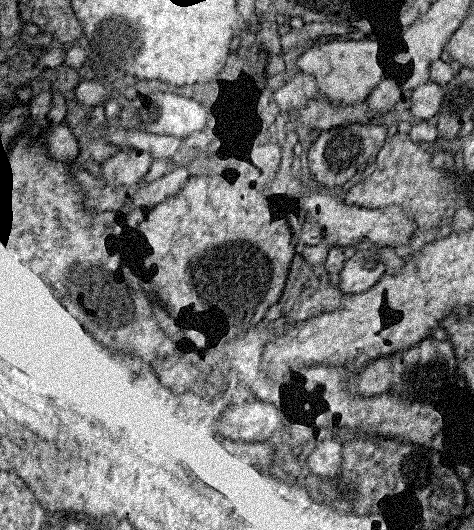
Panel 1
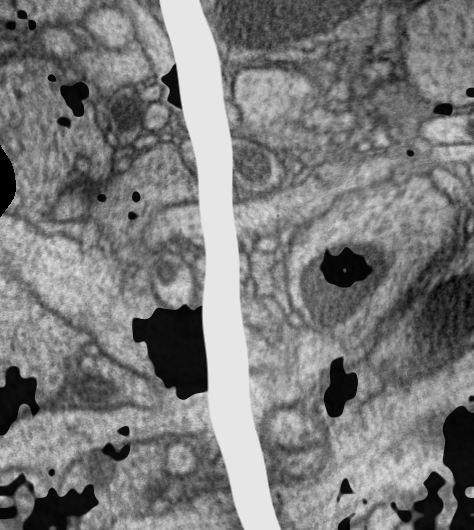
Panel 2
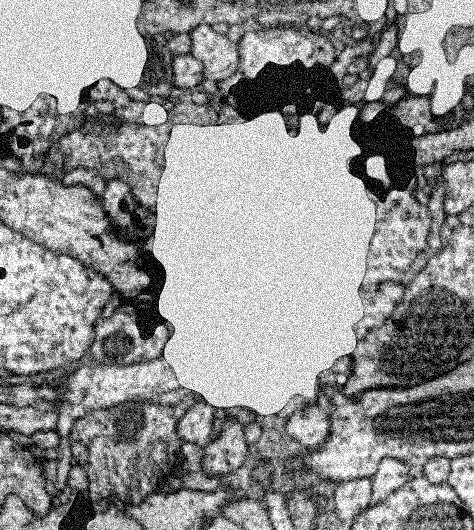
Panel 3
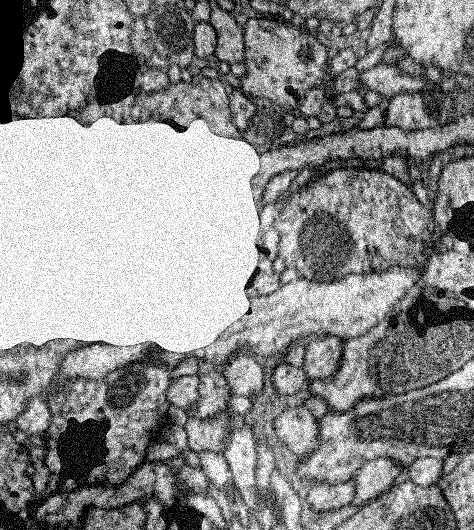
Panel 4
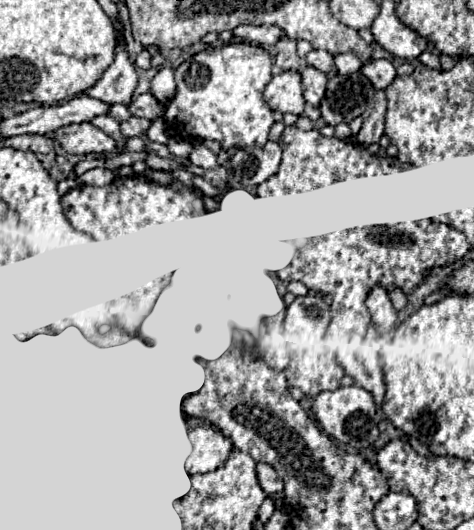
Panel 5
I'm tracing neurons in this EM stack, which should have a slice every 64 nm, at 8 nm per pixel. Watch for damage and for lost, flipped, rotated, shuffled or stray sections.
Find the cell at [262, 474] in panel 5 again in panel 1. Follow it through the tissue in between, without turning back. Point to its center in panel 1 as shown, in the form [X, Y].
[325, 460]

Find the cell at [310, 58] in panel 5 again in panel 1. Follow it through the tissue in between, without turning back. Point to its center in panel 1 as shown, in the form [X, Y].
[439, 72]

